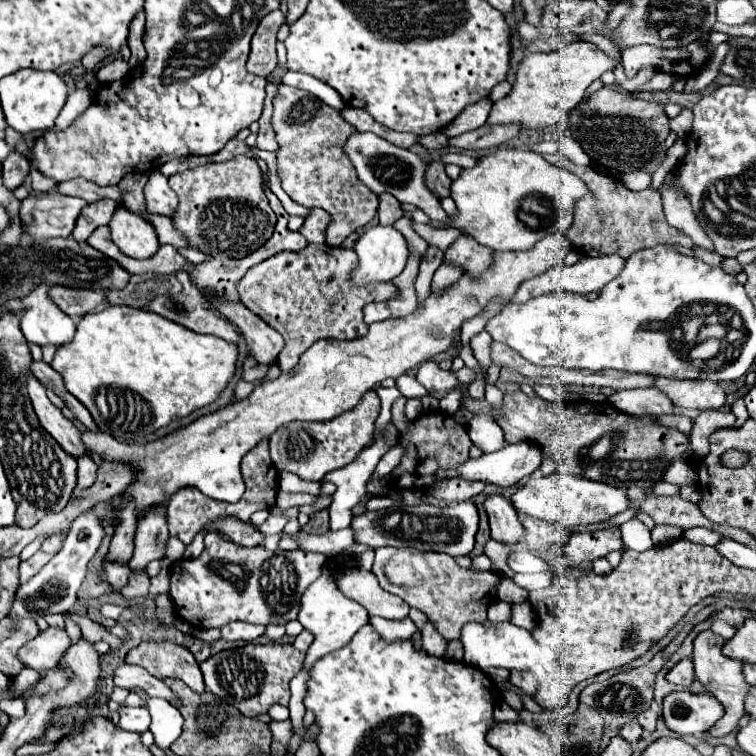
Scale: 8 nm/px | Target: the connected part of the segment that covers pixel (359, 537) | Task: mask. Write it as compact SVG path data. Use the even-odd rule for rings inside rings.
M472 500L456 502L450 506L432 506L432 504L420 504L420 506L394 506L392 510L366 510L360 514L360 518L352 518L350 528L354 530L354 540L358 544L366 544L370 548L380 546L412 546L416 550L432 550L432 552L444 552L450 556L462 556L470 554L474 548L474 536L478 532L478 510ZM436 532L454 534L448 542L434 542L432 536Z

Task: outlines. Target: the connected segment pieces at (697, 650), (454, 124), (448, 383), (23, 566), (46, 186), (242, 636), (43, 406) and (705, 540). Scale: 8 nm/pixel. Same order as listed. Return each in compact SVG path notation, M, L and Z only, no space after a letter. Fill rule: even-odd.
M704 630L704 632L700 632L696 636L694 652L692 652L696 678L704 684L706 692L712 694L724 706L724 710L726 710L724 716L706 732L708 736L726 736L728 732L732 732L738 726L738 720L744 716L744 696L750 690L750 684L742 676L742 662L724 656L722 654L722 644L724 644L722 636L714 634L712 630Z
M482 98L476 104L466 106L448 126L442 128L442 132L450 138L450 136L456 136L456 134L462 134L462 132L468 132L468 130L476 130L478 126L486 124L490 108L492 108L492 100Z
M428 360L428 362L420 364L420 368L418 368L418 372L416 372L416 380L418 380L428 392L444 392L460 384L454 374L442 370L442 368L438 366L438 362L434 362L434 360Z
M38 552L32 558L28 558L26 562L20 562L20 584L26 584L34 574L38 574L42 570L42 566L46 566L50 562L52 554L44 554Z
M30 170L30 186L32 186L34 192L36 190L38 192L48 192L48 190L52 190L56 186L56 182L52 178L42 176L38 170Z
M230 622L230 624L222 626L220 632L222 632L222 638L224 640L244 640L244 642L252 642L258 636L264 634L264 626L246 624L246 622Z
M26 374L26 386L28 386L28 396L32 400L34 412L42 424L42 428L72 456L80 456L86 454L86 448L80 440L80 432L78 428L72 424L72 420L64 418L64 414L60 412L60 408L56 408L48 396L46 396L46 388L38 382L38 378L34 374Z
M688 528L688 530L684 530L684 538L690 542L708 544L708 546L716 546L722 540L722 536L710 528Z

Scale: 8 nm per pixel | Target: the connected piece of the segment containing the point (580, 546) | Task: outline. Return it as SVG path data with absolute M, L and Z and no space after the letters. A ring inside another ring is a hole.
M610 526L604 530L570 534L564 546L564 556L574 564L582 564L582 562L592 562L596 558L602 558L608 552L620 550L620 548L622 548L620 528Z

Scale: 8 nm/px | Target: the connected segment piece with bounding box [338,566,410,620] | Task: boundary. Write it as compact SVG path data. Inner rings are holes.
M358 566L350 568L338 580L338 588L346 598L362 604L370 616L382 616L388 620L402 620L408 616L408 604L402 598L382 590L376 576L368 570Z

